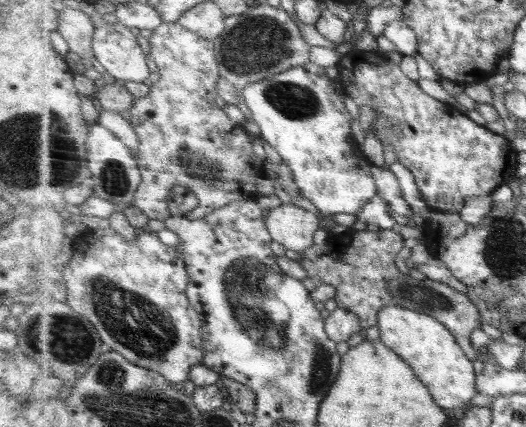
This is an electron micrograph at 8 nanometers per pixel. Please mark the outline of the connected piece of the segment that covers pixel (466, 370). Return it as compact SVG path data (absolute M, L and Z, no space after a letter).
M394 303L381 311L380 319L381 321L378 323L381 331L380 339L390 349L397 351L398 355L401 355L414 368L417 376L432 391L434 399L446 409L454 409L454 407L466 409L479 391L474 360L465 352L465 348L458 343L457 336L433 315Z

